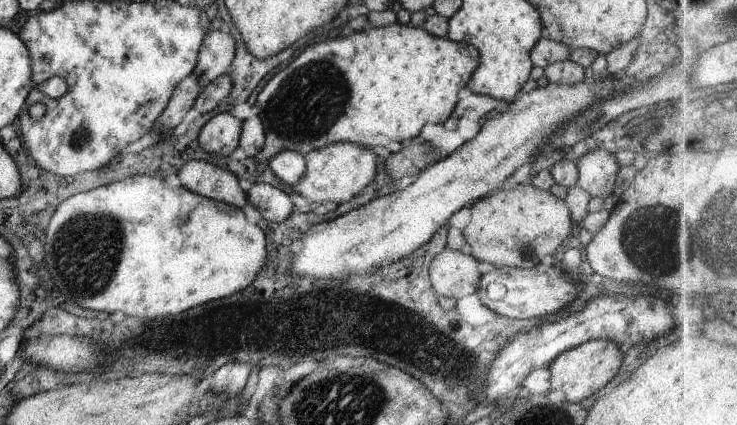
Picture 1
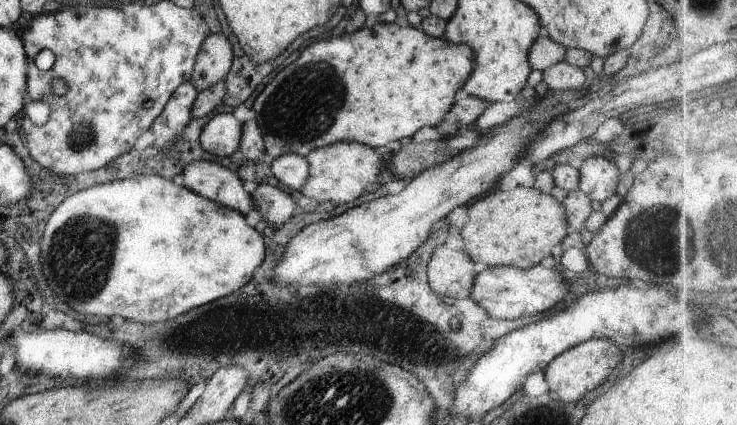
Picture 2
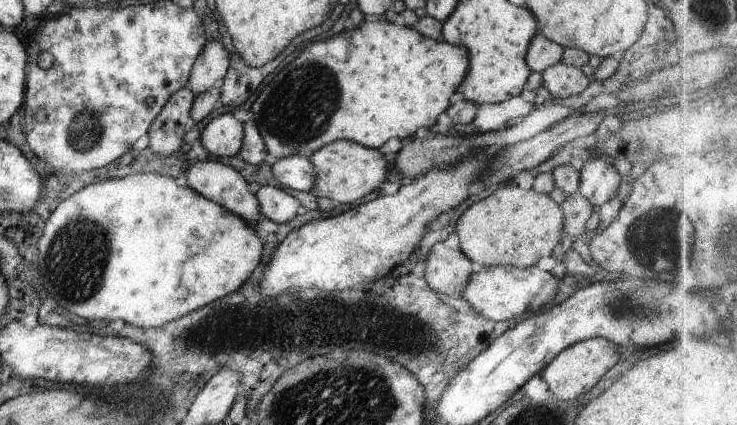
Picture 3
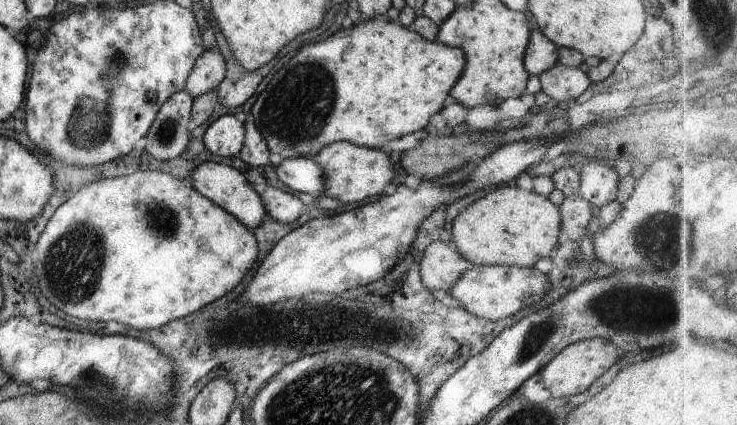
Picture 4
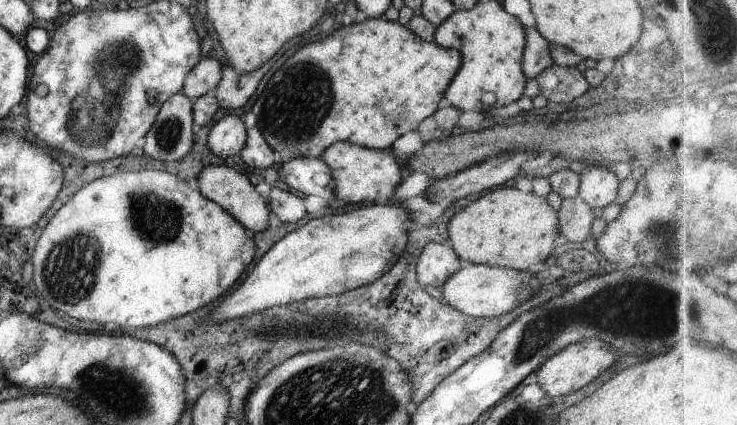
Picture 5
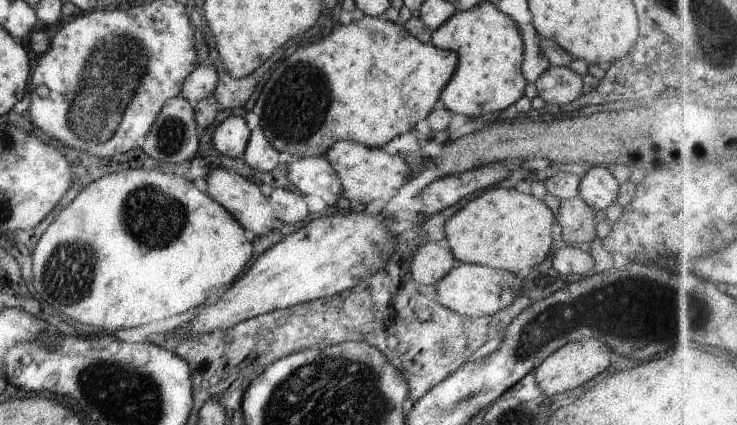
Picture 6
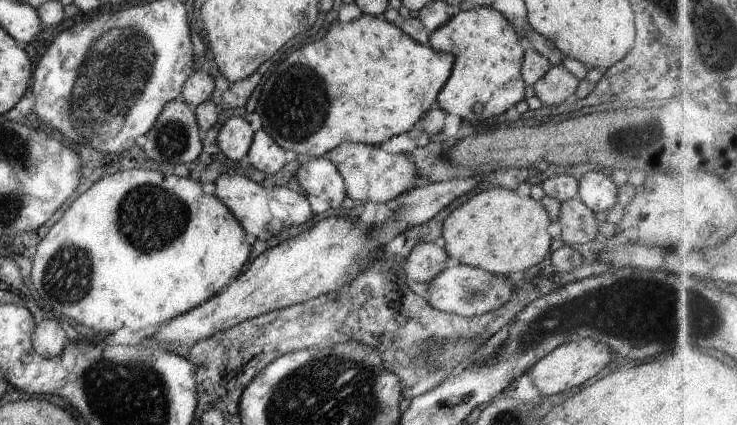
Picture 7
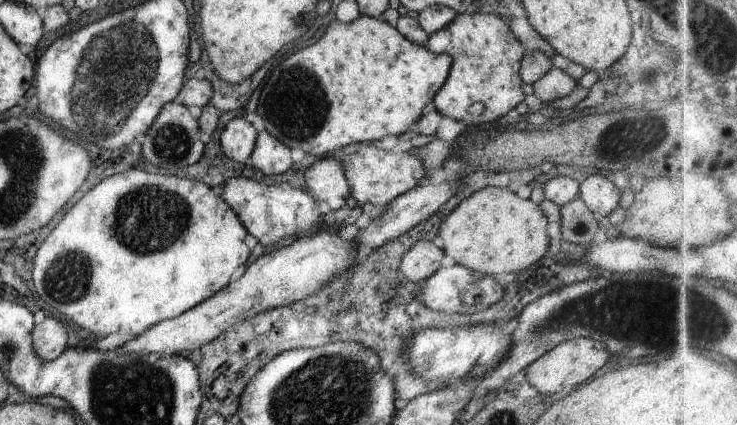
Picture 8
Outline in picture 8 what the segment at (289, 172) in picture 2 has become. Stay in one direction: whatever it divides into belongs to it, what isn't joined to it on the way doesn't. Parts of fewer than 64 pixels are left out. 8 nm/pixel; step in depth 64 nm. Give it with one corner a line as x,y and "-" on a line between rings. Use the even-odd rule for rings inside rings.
334,158
318,159
311,167
305,170
305,188
307,191
327,202
332,210
338,210
350,198
350,186
344,176
344,166

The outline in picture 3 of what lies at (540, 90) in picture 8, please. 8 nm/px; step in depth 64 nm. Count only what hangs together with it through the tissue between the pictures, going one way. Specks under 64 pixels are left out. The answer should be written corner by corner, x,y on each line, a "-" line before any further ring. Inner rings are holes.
562,61
541,72
544,88
555,98
568,98
586,90
591,81
580,67
564,64

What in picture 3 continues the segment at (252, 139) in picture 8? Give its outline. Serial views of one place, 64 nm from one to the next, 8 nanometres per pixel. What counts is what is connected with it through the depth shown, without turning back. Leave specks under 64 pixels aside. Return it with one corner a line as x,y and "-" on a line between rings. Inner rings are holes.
232,113
218,115
206,124
200,136
202,146
214,157
237,156
244,138
243,124

